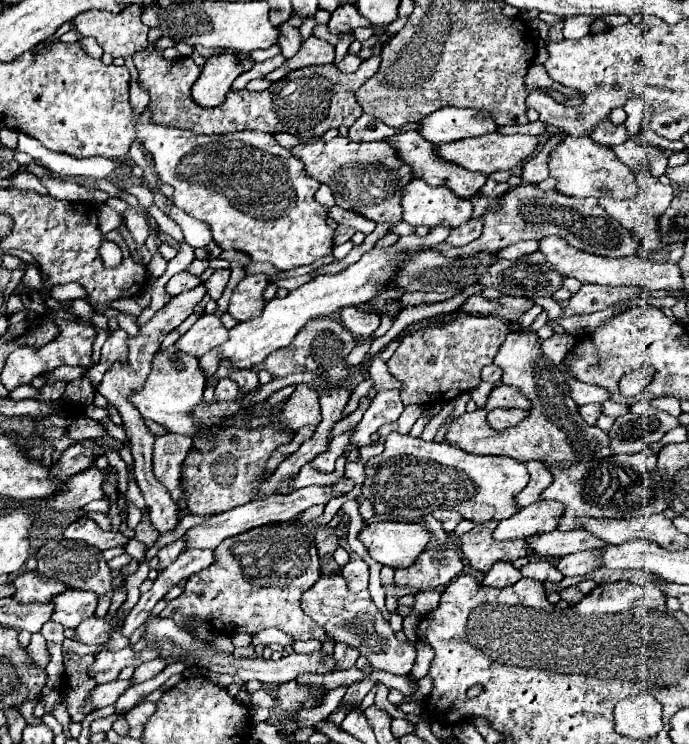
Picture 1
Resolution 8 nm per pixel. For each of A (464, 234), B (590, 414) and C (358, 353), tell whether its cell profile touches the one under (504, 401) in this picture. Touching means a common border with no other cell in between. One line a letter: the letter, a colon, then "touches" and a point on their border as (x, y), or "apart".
A: apart
B: apart
C: apart

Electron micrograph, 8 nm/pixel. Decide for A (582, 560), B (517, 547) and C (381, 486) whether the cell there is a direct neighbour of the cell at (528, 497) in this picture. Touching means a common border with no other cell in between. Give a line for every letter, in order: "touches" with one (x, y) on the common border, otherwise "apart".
A: apart
B: apart
C: touches (525, 486)

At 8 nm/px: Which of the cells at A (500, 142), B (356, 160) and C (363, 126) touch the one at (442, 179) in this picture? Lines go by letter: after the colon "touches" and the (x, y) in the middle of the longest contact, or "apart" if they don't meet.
A: touches (459, 164)
B: touches (402, 158)
C: touches (405, 131)

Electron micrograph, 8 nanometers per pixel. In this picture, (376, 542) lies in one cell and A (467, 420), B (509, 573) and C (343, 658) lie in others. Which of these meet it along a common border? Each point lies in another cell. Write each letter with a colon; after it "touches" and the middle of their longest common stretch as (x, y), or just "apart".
A: apart
B: apart
C: apart

